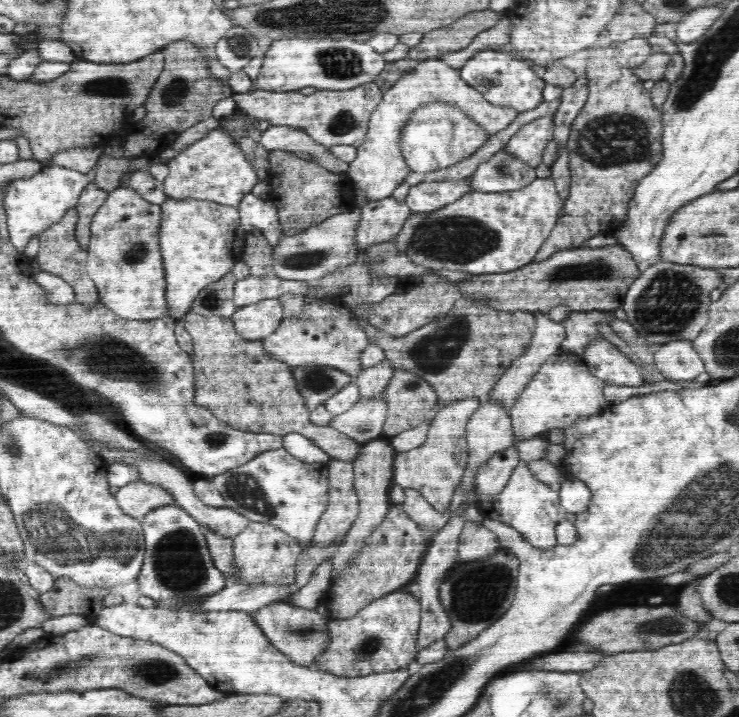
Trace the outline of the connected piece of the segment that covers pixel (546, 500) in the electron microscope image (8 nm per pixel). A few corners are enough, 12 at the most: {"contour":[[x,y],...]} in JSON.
{"contour":[[527,462],[484,517],[514,528],[538,550],[558,545],[567,518],[559,491],[536,479]]}

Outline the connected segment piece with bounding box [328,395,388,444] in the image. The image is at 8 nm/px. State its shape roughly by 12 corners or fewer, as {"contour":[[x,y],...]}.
{"contour":[[361,398],[328,425],[360,444],[382,436],[386,401]]}

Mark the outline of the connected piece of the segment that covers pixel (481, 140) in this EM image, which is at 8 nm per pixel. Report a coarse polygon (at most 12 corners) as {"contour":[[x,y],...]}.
{"contour":[[418,107],[399,145],[412,172],[450,168],[490,133],[458,107]]}

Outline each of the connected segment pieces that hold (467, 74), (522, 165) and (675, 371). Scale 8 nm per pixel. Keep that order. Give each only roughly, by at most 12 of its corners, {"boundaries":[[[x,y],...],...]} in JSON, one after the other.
{"boundaries":[[[486,49],[461,80],[518,112],[544,101],[544,80],[526,60]],[[501,149],[469,177],[474,191],[528,186],[540,171]],[[691,340],[661,344],[652,364],[667,380],[705,371]]]}

